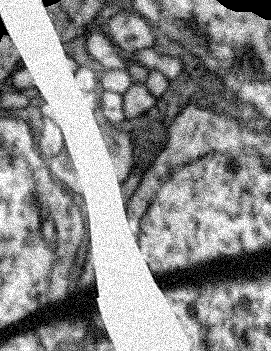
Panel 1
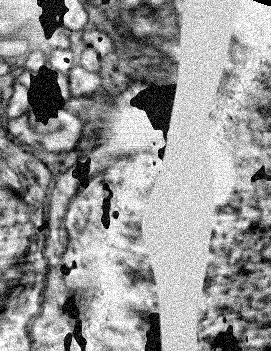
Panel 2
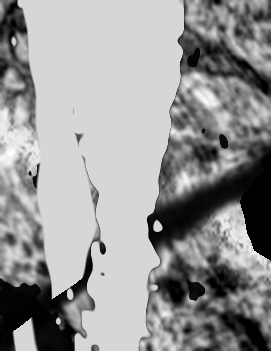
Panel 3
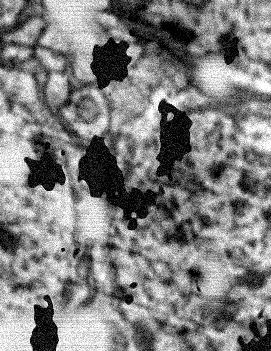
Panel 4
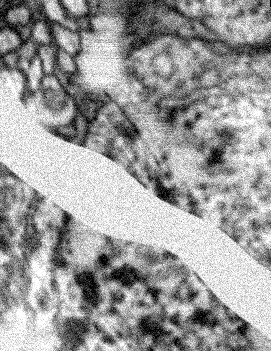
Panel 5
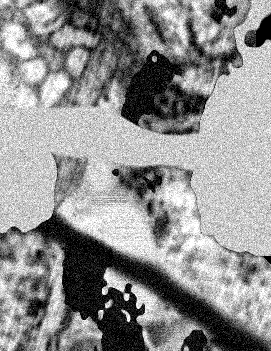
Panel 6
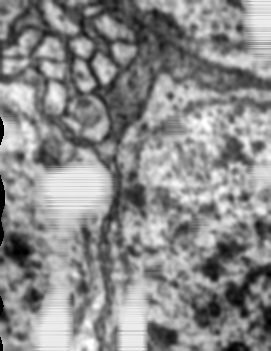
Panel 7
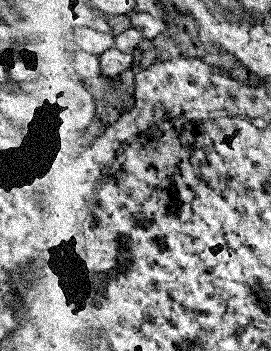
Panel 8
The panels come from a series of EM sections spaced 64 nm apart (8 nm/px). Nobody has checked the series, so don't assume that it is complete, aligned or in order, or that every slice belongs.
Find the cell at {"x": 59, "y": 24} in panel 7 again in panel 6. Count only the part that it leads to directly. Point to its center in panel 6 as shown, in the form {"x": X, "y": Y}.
{"x": 15, "y": 37}

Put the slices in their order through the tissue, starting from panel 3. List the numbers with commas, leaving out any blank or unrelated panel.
3, 5, 8, 2, 1, 6, 7, 4

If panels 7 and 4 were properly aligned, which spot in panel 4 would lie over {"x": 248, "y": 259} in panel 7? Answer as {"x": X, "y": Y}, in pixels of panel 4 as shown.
{"x": 235, "y": 269}

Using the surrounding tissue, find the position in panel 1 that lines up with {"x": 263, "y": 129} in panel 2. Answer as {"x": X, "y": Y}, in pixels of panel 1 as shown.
{"x": 261, "y": 171}

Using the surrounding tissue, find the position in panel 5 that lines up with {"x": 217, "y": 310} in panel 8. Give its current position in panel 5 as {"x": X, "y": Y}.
{"x": 200, "y": 324}

